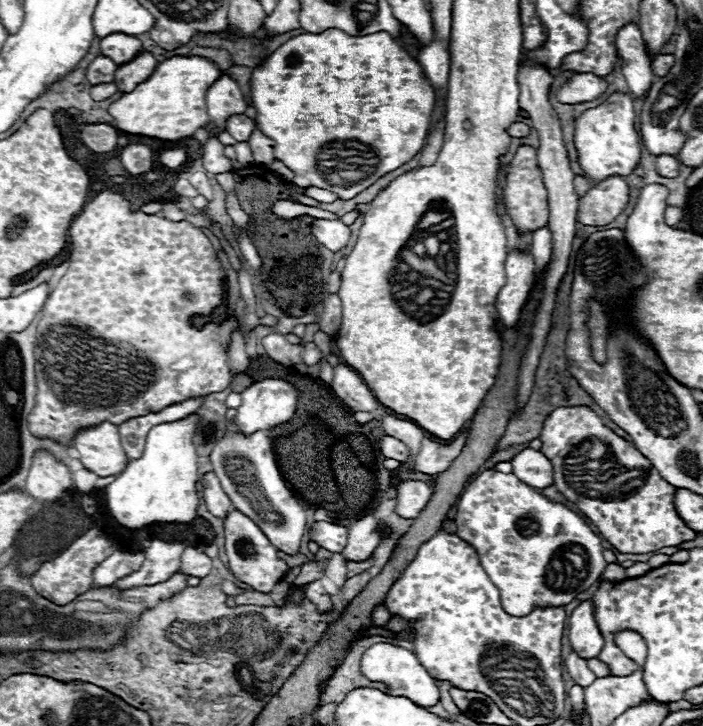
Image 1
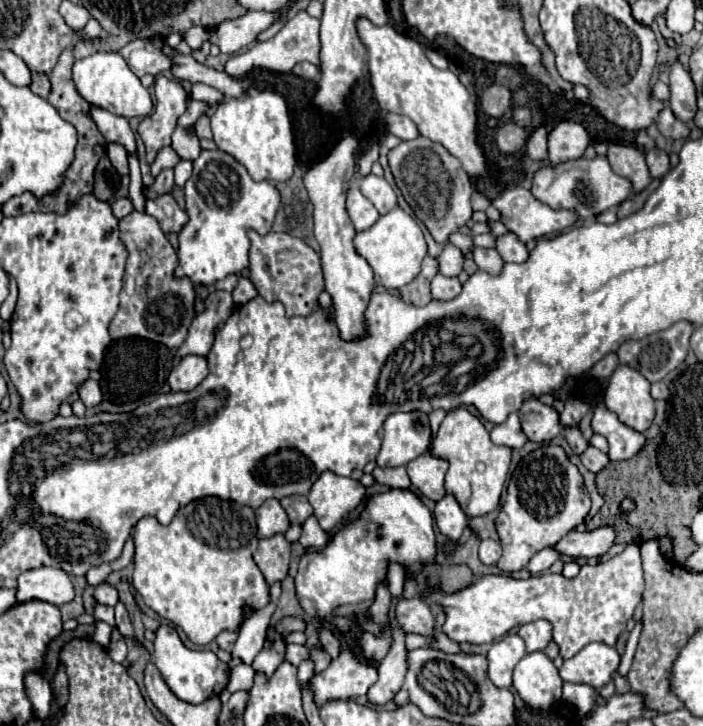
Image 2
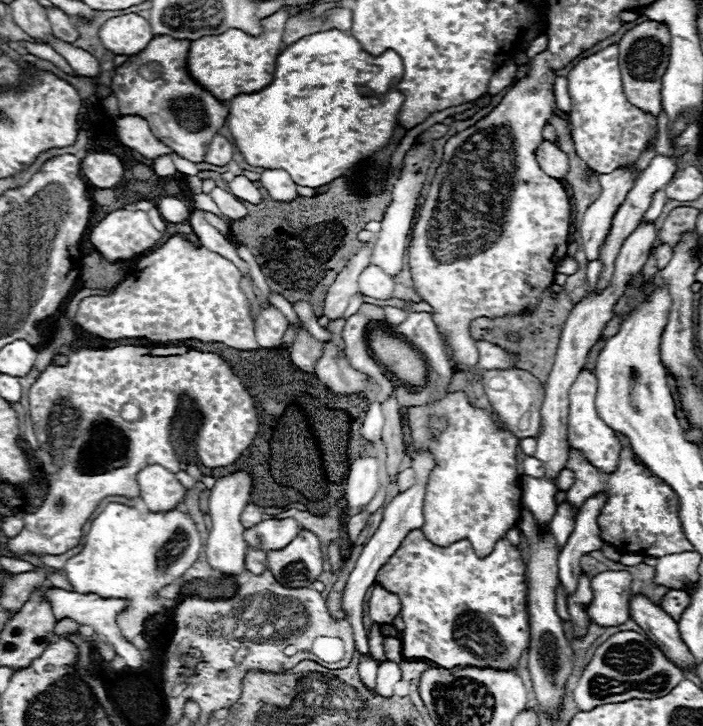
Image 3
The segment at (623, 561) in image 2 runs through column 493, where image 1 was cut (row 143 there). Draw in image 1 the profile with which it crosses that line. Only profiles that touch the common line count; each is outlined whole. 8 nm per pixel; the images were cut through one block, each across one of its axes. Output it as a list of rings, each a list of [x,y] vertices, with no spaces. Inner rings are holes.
[[[612,94],[610,100],[598,108],[590,108],[576,118],[576,152],[578,164],[592,184],[598,184],[610,176],[628,176],[636,170],[642,158],[642,142],[636,130],[636,112],[632,96]]]

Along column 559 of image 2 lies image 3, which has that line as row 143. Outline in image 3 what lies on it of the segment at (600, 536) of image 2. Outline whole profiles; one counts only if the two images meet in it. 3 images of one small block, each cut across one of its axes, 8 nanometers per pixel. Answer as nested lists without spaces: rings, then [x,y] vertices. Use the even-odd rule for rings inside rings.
[[[542,142],[542,146],[538,146],[536,150],[536,158],[542,166],[542,170],[546,174],[550,174],[552,178],[558,178],[558,180],[564,180],[566,174],[570,172],[570,160],[568,156],[552,142]]]

